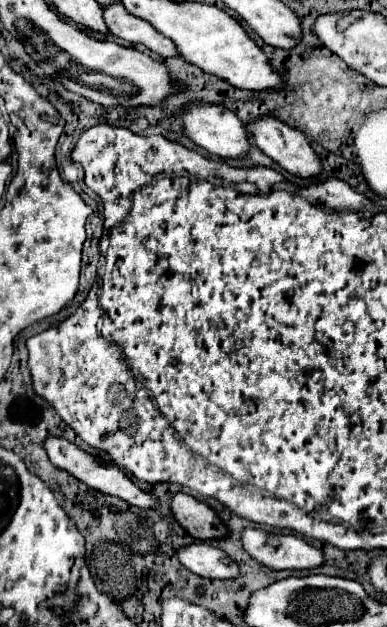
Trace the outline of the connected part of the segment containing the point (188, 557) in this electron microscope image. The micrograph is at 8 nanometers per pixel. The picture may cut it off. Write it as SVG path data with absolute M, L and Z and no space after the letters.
M197 542L197 544L177 550L177 558L187 570L191 570L203 578L239 576L239 566L221 548L215 548L205 542Z

